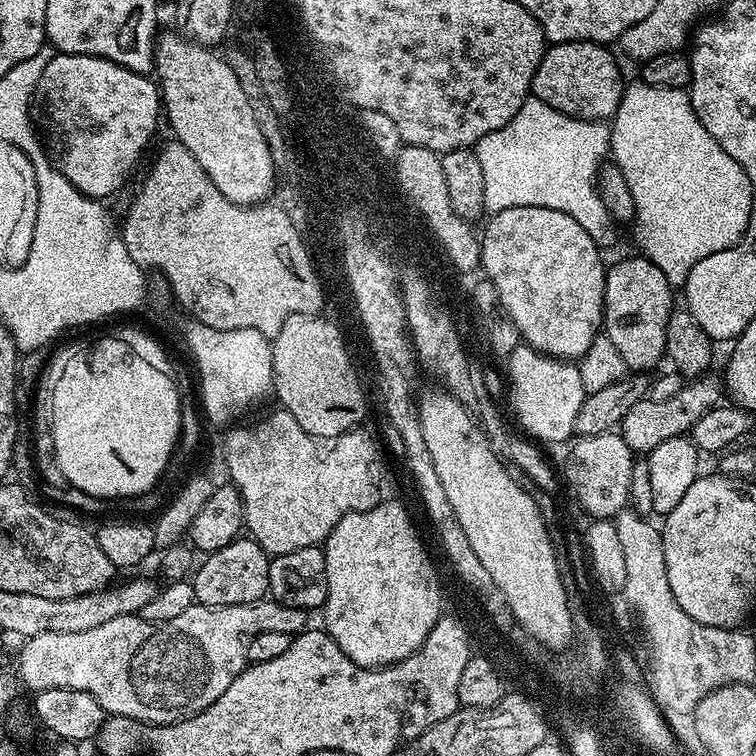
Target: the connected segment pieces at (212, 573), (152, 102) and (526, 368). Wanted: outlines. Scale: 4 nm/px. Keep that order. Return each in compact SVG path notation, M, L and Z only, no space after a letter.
M251 538L231 540L226 546L222 546L222 550L207 553L199 561L190 580L194 586L196 603L206 606L242 606L265 599L269 595L269 559L268 553Z
M56 54L50 62L46 62L46 70L42 70L42 78L36 87L38 100L44 103L44 116L48 119L48 140L46 136L46 151L56 169L74 185L83 196L90 196L93 200L103 201L104 196L112 196L128 180L128 175L136 168L144 147L152 140L156 132L156 123L162 120L162 97L157 81L151 75L135 72L126 66L118 66L101 56L75 56L74 54Z
M523 342L506 357L506 364L508 396L516 411L515 423L533 441L544 446L560 444L568 439L571 441L574 436L574 418L578 418L578 410L582 410L585 397L579 367L575 363L539 352Z

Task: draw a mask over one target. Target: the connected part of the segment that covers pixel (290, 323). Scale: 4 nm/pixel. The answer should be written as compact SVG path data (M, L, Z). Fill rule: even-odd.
M292 314L286 321L283 322L277 336L272 340L272 356L273 356L273 391L278 396L281 404L279 404L285 411L288 411L295 421L298 422L302 430L308 434L313 434L315 437L337 437L338 434L346 433L353 428L361 425L366 414L366 398L358 378L358 374L354 368L354 364L350 358L350 354L344 344L344 340L340 334L339 328L330 320L322 318L323 316L308 316L302 314Z

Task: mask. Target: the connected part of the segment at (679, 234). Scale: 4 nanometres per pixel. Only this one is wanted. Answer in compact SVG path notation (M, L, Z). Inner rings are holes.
M639 78L633 80L633 84L632 81L625 83L618 110L610 121L610 156L618 170L622 170L630 198L634 198L634 225L636 240L640 243L639 251L650 262L654 262L662 274L666 274L673 289L680 290L690 270L694 270L702 258L730 250L742 238L754 206L754 189L742 166L738 166L738 162L734 162L734 158L730 158L730 154L726 154L726 150L722 150L722 146L718 146L710 134L706 134L706 126L698 122L685 89L650 86Z

